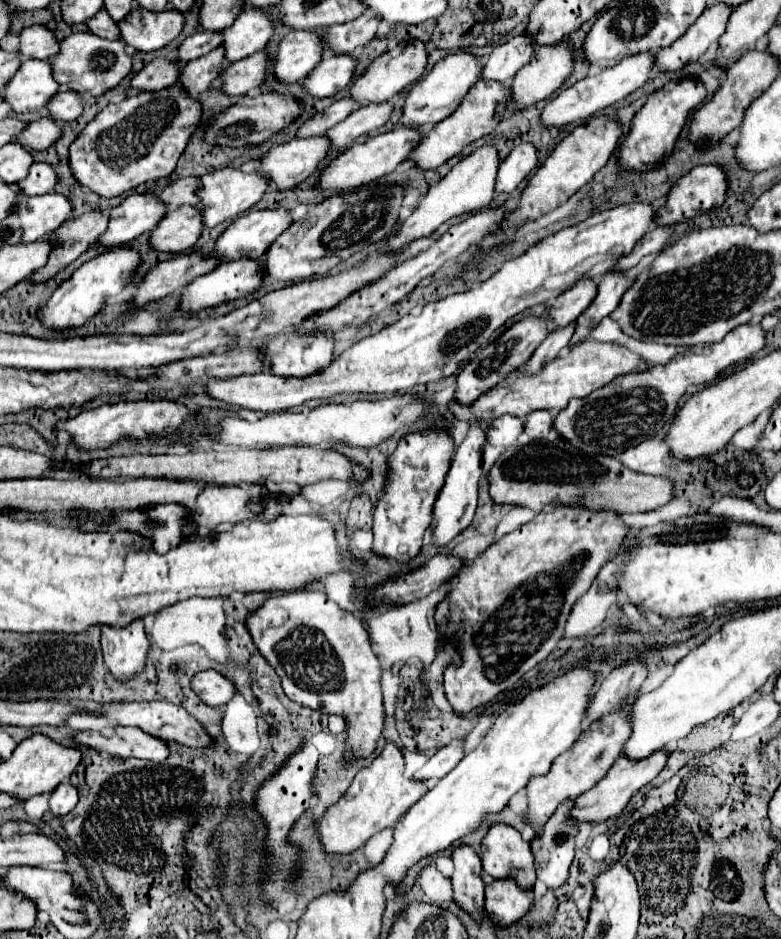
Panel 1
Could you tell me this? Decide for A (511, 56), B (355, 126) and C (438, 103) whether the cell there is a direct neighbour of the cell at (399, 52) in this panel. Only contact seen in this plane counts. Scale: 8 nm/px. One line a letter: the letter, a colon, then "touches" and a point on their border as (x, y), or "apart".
A: apart
B: touches (373, 102)
C: touches (415, 83)

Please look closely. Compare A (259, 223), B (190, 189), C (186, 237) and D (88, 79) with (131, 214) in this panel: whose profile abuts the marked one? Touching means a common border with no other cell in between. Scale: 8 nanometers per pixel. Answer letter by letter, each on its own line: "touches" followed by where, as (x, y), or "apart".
A: apart
B: touches (161, 201)
C: touches (159, 221)
D: apart

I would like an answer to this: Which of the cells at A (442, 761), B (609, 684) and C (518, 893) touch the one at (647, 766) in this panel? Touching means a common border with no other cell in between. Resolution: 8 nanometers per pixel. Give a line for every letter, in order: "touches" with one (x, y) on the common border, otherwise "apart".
A: apart
B: apart
C: apart

